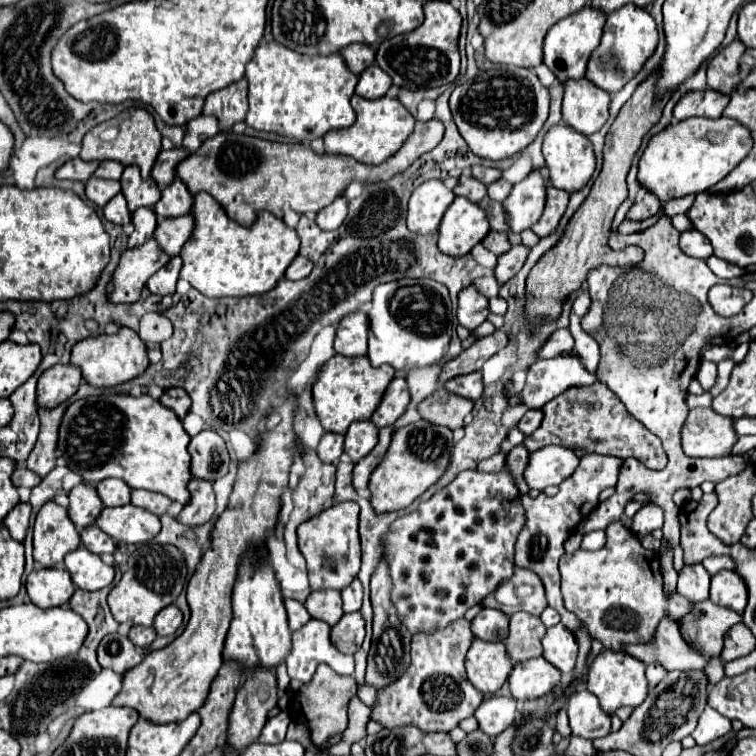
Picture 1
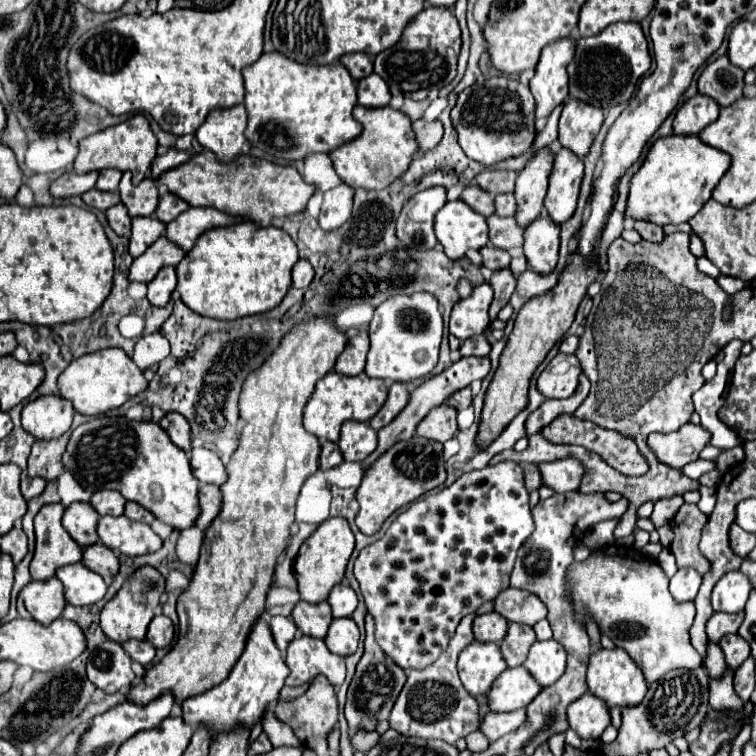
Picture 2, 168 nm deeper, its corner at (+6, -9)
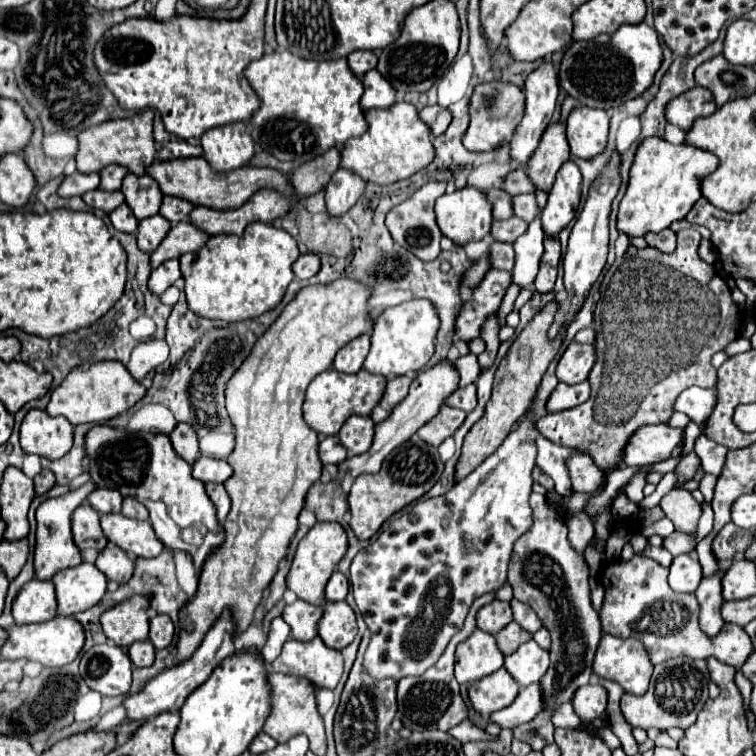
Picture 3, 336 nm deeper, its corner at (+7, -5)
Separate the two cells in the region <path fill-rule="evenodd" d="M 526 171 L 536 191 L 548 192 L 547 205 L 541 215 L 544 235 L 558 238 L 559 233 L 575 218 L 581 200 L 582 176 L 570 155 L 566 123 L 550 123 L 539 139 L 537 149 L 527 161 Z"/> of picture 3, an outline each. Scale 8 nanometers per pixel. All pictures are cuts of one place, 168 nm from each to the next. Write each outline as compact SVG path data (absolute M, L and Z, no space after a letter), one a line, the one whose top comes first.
M550 123L527 161L526 171L536 191L550 192L557 171L571 159L566 123Z
M573 158L561 165L557 171L554 184L548 193L547 205L545 205L543 213L540 213L544 235L558 238L559 233L575 218L577 208L580 207L581 177L581 172Z

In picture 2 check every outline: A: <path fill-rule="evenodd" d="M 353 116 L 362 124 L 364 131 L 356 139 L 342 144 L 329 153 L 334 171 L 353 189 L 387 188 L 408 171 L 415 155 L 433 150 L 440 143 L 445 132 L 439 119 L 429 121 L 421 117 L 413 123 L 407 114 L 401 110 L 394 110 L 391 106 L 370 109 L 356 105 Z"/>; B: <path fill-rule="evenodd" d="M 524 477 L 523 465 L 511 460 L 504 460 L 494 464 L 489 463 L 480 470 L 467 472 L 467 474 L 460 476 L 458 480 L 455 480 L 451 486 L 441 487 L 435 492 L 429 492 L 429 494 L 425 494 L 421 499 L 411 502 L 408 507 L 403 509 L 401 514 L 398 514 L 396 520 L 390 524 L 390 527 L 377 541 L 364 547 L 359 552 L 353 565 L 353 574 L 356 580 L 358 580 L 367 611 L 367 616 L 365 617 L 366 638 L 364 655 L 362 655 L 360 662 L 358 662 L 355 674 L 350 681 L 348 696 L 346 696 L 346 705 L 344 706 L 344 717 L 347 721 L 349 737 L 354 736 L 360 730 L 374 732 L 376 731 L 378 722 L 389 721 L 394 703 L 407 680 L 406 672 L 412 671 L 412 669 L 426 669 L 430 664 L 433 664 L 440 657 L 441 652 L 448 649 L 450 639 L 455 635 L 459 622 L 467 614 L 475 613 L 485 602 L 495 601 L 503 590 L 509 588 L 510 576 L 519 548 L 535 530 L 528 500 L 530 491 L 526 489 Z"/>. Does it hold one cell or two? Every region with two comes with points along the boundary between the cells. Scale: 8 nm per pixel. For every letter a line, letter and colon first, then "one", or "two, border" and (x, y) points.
A: two, border (412, 122), (411, 128), (415, 133), (420, 152)
B: two, border (367, 615), (369, 614), (373, 619), (376, 646), (405, 672)

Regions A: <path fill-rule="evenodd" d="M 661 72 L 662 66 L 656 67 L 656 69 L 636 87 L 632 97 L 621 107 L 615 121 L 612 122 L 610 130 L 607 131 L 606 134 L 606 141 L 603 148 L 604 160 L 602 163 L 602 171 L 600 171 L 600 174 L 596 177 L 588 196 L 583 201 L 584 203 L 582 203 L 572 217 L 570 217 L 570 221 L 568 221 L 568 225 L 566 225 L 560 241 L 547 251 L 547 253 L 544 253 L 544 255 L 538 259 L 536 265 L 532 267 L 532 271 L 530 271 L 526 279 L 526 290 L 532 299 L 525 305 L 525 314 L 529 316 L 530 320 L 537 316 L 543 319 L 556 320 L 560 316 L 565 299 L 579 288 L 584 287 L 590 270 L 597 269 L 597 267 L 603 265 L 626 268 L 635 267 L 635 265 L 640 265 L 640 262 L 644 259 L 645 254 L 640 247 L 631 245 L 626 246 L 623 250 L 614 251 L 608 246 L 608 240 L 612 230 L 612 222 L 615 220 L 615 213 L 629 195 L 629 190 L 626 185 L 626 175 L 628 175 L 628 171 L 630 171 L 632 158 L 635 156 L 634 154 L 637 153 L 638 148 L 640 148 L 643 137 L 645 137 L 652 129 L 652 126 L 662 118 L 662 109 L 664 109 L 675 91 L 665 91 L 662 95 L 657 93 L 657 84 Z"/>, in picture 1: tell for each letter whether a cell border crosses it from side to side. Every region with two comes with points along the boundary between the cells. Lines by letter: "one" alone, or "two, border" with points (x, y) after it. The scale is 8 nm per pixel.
A: one

